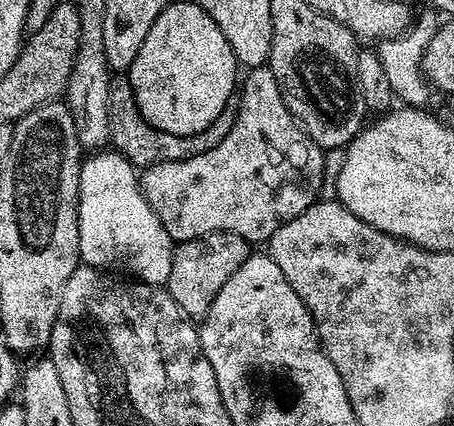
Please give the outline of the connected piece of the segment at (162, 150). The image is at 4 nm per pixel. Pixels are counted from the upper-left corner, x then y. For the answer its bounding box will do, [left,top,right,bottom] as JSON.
[108,74,240,170]

